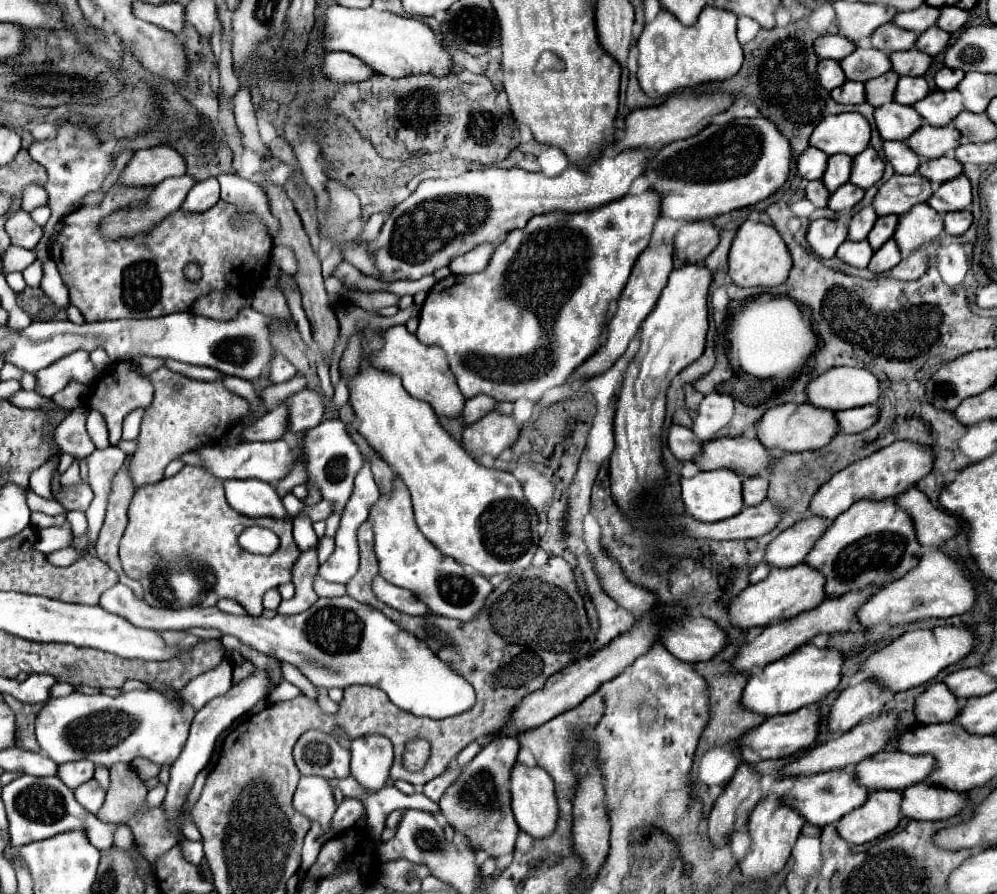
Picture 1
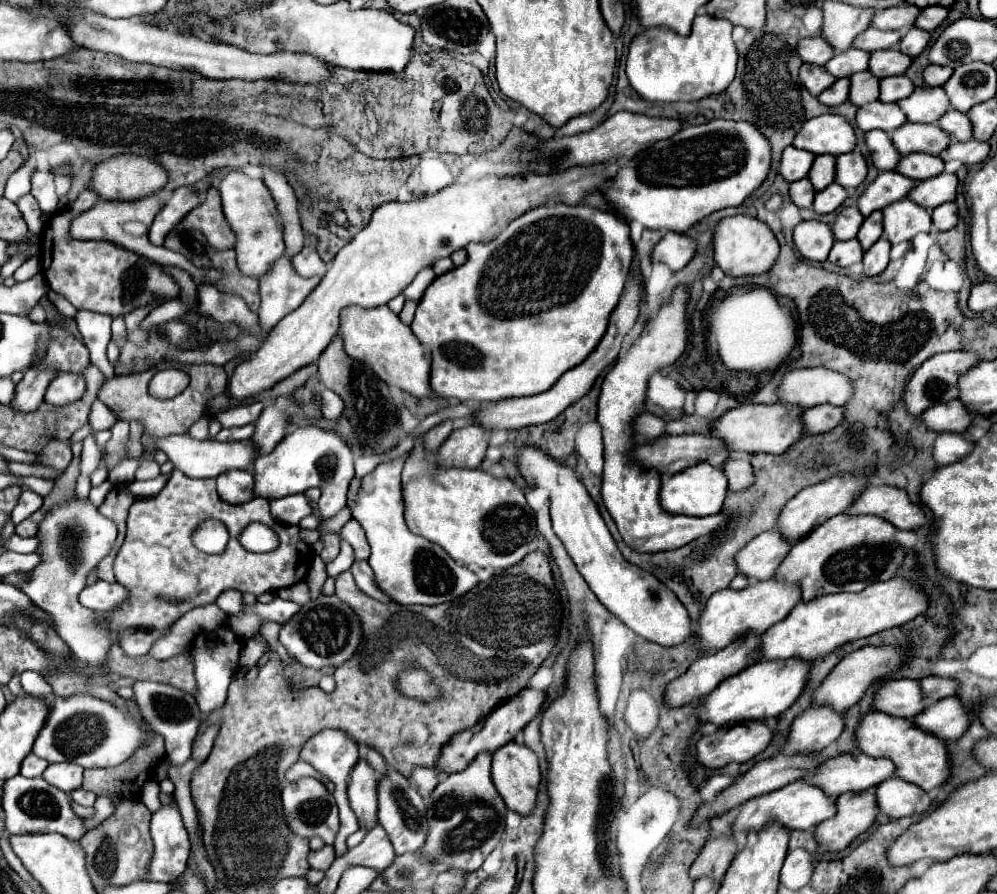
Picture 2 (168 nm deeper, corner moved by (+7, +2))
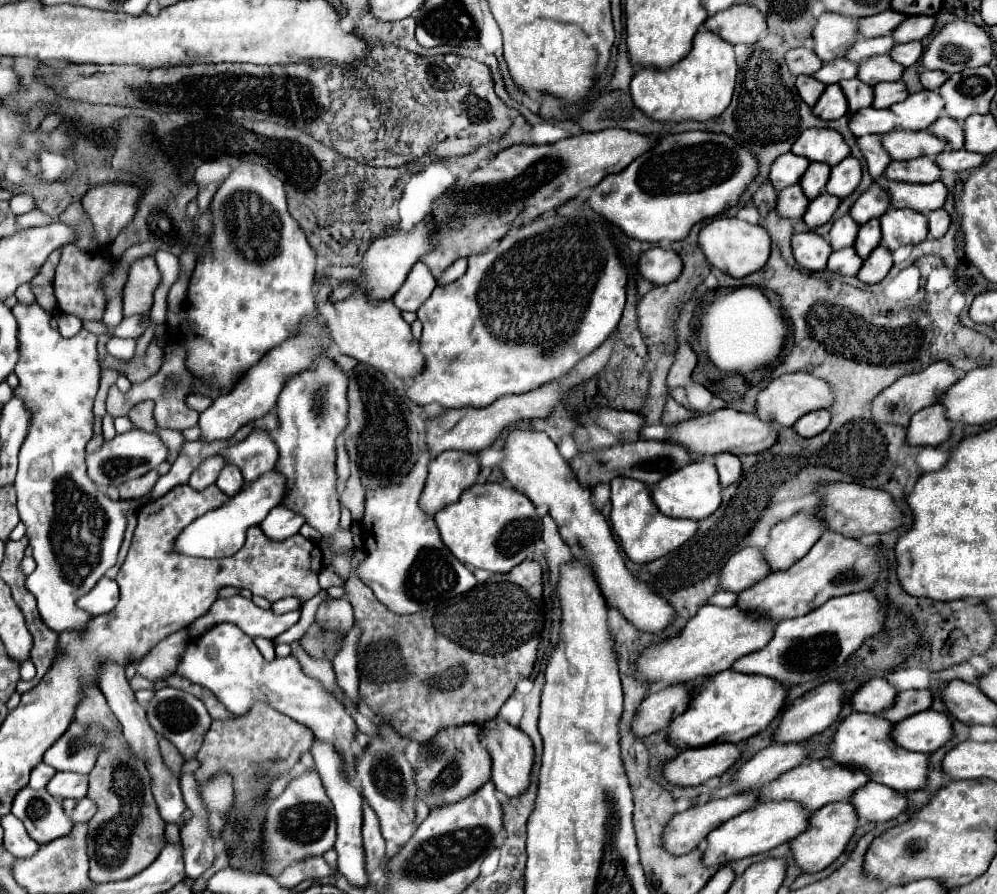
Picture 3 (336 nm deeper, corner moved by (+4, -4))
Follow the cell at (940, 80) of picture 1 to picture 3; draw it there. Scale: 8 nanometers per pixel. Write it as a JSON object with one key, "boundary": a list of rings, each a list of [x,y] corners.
{"boundary":[[[923,71],[921,73],[921,85],[923,85],[923,89],[939,89],[945,81],[947,81],[947,73],[943,73],[943,71]]]}

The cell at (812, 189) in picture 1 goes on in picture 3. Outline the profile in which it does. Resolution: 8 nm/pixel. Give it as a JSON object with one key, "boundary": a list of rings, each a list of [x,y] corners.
{"boundary":[[[793,185],[777,193],[775,211],[779,217],[785,217],[785,219],[801,219],[803,213],[807,211],[807,205],[809,205],[809,199],[801,191],[801,187]]]}

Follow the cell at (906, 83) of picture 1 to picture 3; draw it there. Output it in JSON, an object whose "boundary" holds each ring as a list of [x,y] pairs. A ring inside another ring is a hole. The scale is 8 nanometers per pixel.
{"boundary":[[[895,81],[895,83],[877,83],[873,87],[875,91],[875,99],[873,99],[873,107],[875,109],[889,109],[893,103],[905,101],[907,99],[907,87],[903,81]],[[879,103],[889,103],[889,105],[879,105]]]}

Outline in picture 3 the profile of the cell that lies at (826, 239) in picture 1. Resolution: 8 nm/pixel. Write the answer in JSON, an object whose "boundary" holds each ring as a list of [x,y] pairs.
{"boundary":[[[815,231],[793,235],[793,257],[807,271],[823,271],[831,251],[829,243]]]}

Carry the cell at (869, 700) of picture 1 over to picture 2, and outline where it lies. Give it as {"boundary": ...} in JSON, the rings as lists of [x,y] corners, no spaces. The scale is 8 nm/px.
{"boundary":[[[812,705],[790,727],[790,739],[784,751],[822,751],[844,731],[844,713],[826,705]]]}

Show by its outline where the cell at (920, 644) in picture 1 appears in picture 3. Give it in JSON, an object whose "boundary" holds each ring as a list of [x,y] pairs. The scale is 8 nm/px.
{"boundary":[[[827,681],[815,689],[811,689],[809,693],[805,693],[803,697],[795,699],[791,703],[791,707],[781,715],[779,727],[773,731],[773,741],[775,743],[791,743],[791,741],[807,741],[811,735],[817,735],[821,731],[825,731],[837,717],[843,705],[843,685],[839,681]]]}

